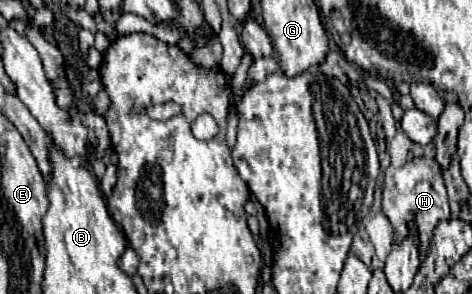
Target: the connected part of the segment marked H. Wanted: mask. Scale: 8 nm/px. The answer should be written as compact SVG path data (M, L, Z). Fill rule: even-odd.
M412 159L410 163L402 167L388 167L384 171L384 185L382 185L382 213L388 217L392 225L394 241L400 243L408 235L412 235L410 223L414 221L414 229L418 235L418 251L420 261L426 259L426 247L430 247L430 235L434 235L434 227L442 219L450 219L451 213L448 209L448 197L446 187L442 181L442 169L434 159Z

